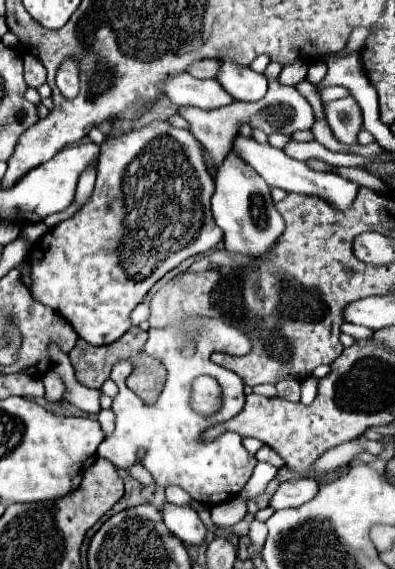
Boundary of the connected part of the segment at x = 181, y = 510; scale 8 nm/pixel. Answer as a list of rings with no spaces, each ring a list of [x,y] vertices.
[[[164,503],[162,509],[162,519],[164,525],[168,527],[170,533],[174,533],[180,541],[192,543],[192,545],[202,545],[206,537],[206,527],[200,521],[198,513],[188,507],[188,505],[174,505],[174,503]]]

